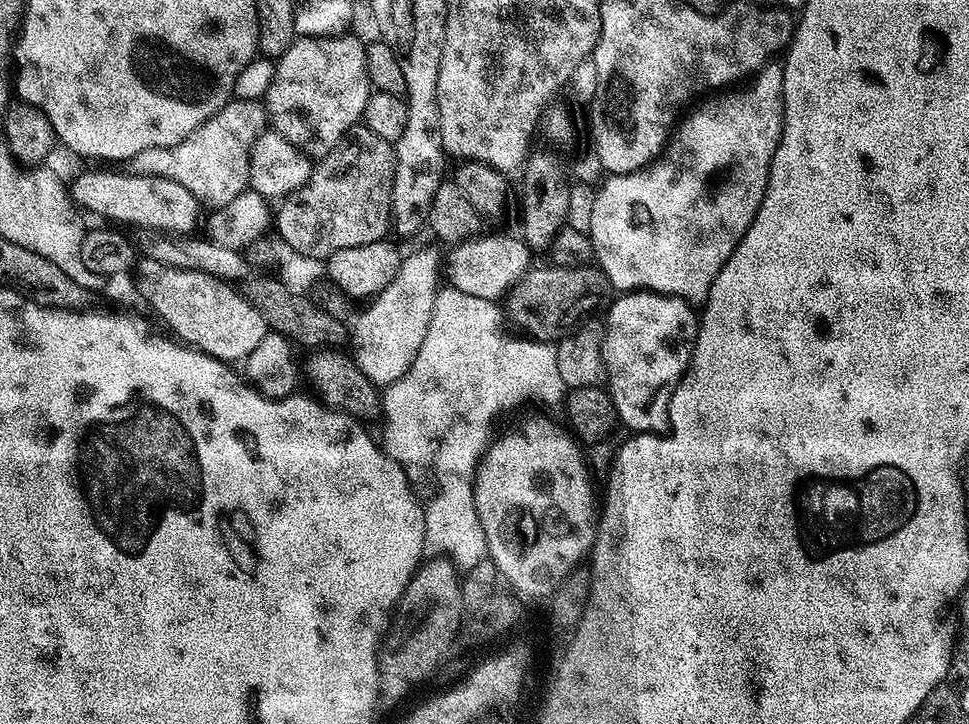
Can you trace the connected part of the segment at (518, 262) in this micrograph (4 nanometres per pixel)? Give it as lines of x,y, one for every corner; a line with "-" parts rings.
477,234
451,249
446,256
446,280
462,294
474,294
474,298
503,301
512,288
523,278
530,267
530,249
519,235
484,236

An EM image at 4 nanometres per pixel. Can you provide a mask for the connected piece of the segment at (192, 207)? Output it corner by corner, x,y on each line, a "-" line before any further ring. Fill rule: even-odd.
125,172
82,173
76,181
71,181
70,184
70,197
73,205
77,209
83,210
85,208
86,211
101,216
104,219
101,221
115,222
117,225
133,224
136,228
153,228
153,233
156,234
180,234
176,232
188,232
199,220
201,223
202,205
199,200
194,198
194,194
190,194
190,190
186,190
186,186
182,186
178,182
170,182
170,178
142,176

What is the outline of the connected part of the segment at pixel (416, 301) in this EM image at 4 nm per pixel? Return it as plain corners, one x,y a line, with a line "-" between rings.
420,248
409,256
407,253
401,259
394,282
374,297
365,307
369,308
357,318
356,328
354,324
351,329
350,344
356,347
356,365
372,384
387,386
402,378
402,374
410,370
410,362
414,362
418,349
426,339
436,294
442,287
442,252
440,256
441,249
436,248

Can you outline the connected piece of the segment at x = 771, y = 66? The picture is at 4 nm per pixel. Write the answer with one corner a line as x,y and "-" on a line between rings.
770,62
763,71
756,73
754,79
747,86
740,86
735,90
724,90
719,94
712,94
701,99
675,125
664,151
652,163
644,168
639,168
636,172
627,172
621,176
609,175
607,177
608,181
602,186
599,185
594,198
594,212
591,215
590,228
587,233
592,237
592,251
595,263
604,272
613,289
619,290
621,293
637,290
660,292
664,296
676,296
693,306
703,305
710,294
710,286
714,286
714,278
718,278
722,266
726,266
730,254
734,254
738,242
742,242
746,230
750,230
750,226
762,206
762,198
766,194
766,186
768,185
770,162
774,158
774,150
778,150
780,145
783,129
784,69
779,63

